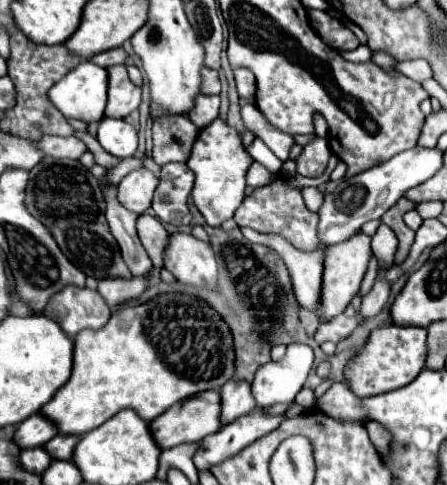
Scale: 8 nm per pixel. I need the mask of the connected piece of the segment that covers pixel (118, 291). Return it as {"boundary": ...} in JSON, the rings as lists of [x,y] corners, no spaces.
{"boundary":[[[150,273],[142,277],[130,277],[130,279],[100,279],[98,293],[106,299],[110,307],[118,307],[128,299],[142,295],[148,287],[148,279],[150,279]]]}

